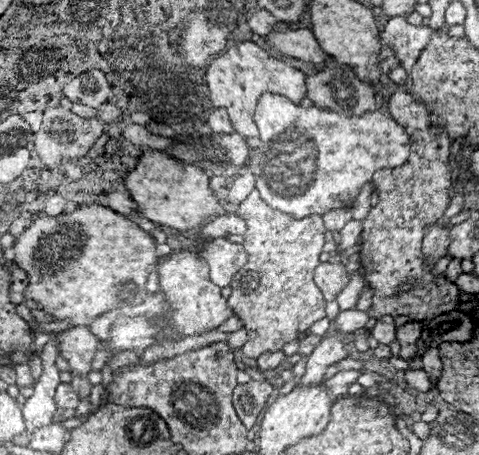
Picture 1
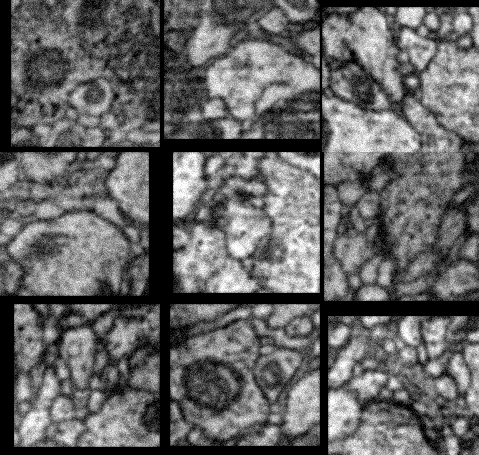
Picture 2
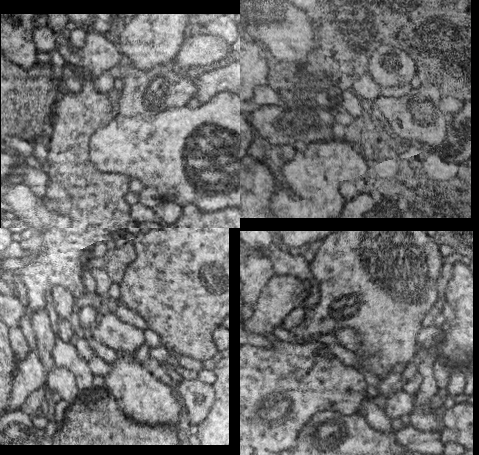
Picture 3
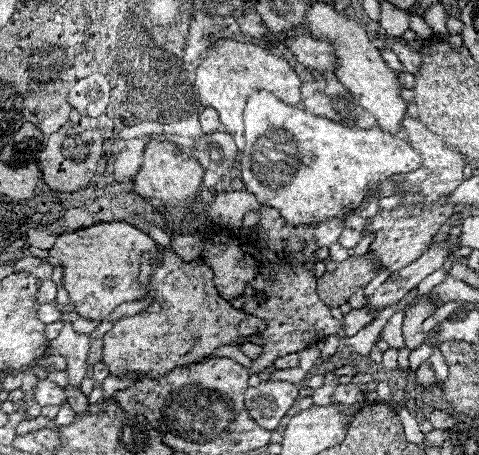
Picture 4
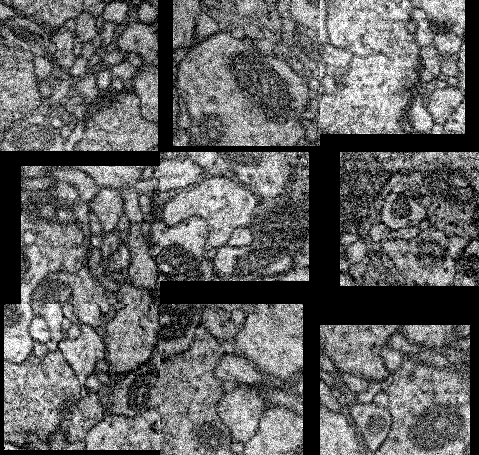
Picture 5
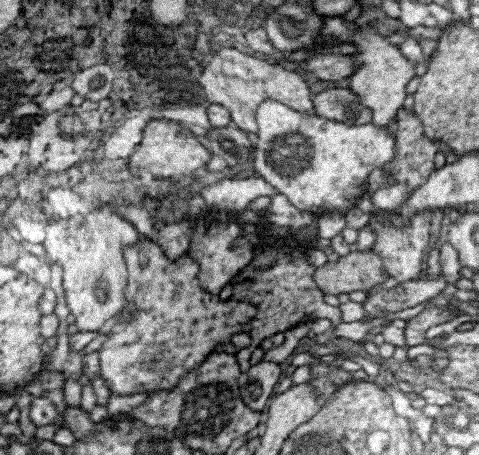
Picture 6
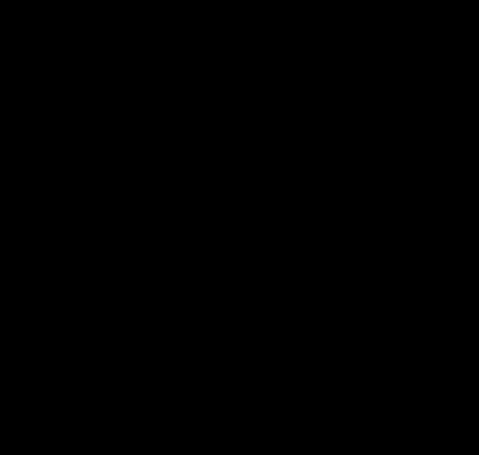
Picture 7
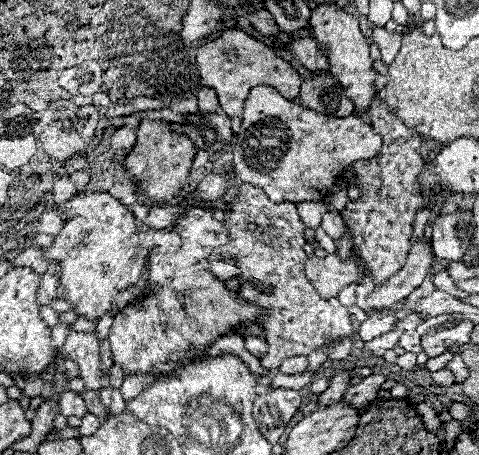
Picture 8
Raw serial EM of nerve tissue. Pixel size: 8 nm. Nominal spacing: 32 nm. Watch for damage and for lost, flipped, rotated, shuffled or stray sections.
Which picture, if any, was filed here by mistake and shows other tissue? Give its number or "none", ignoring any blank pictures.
none

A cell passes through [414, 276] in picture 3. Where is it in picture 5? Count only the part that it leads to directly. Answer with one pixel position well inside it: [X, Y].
[247, 103]

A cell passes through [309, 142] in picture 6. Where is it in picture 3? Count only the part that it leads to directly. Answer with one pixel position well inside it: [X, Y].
[180, 150]

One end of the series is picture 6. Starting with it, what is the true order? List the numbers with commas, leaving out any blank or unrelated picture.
6, 4, 8, 2, 1, 5, 3

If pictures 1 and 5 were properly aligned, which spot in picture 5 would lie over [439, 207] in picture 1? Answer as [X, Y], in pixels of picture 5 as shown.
[337, 37]

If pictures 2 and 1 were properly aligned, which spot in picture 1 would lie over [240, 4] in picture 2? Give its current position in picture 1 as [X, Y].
[233, 3]

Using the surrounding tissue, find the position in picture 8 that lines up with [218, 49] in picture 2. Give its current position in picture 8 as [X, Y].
[208, 31]

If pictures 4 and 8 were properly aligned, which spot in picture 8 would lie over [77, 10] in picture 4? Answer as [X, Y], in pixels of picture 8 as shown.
[63, 5]

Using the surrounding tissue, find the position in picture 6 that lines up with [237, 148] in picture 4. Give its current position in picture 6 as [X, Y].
[250, 143]

